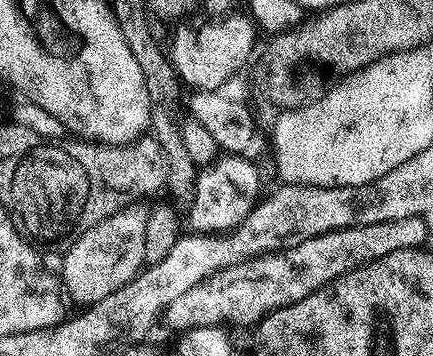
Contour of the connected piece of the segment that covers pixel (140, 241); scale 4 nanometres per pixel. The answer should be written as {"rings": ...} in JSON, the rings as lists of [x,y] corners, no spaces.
{"rings":[[[124,209],[118,215],[111,215],[72,241],[66,249],[59,278],[66,297],[79,304],[78,307],[90,307],[107,298],[139,275],[146,265],[146,217],[142,211],[135,211],[139,210]]]}

